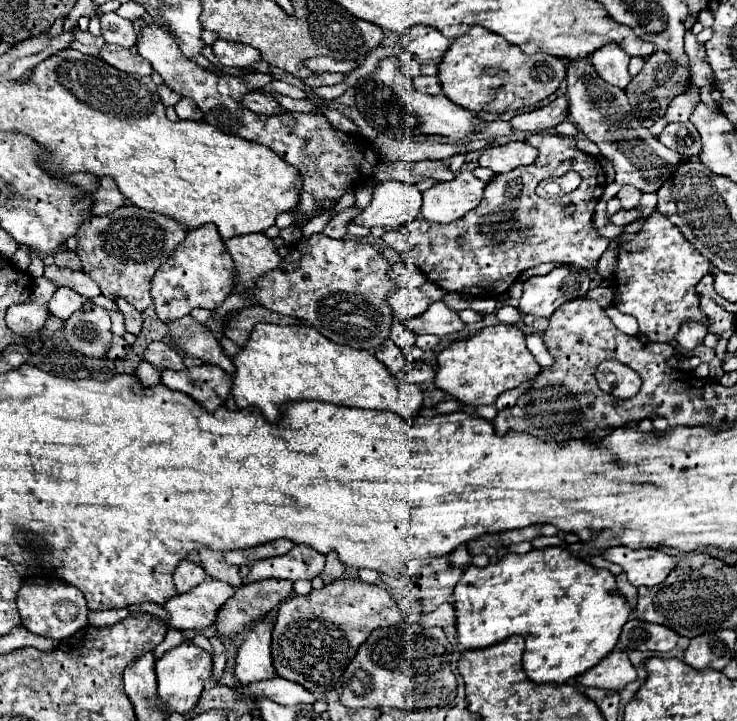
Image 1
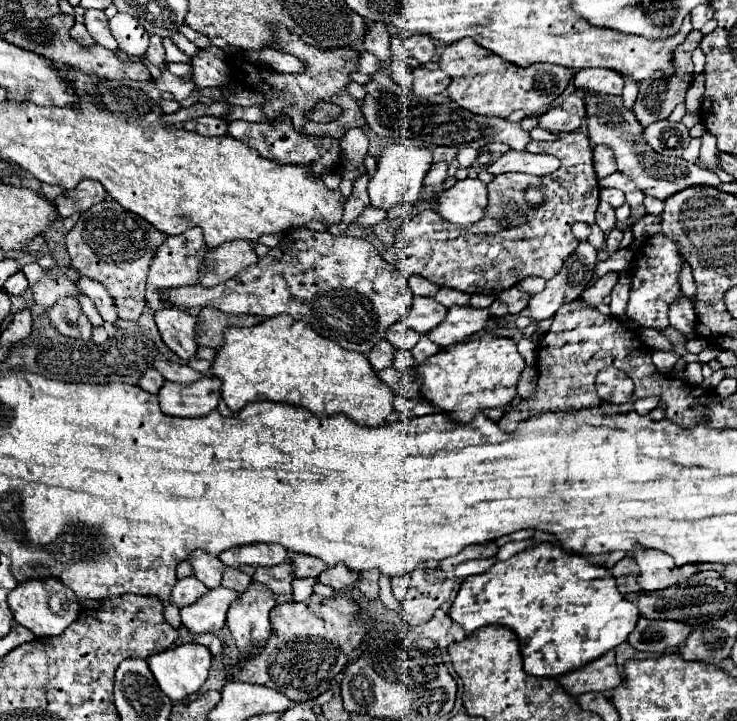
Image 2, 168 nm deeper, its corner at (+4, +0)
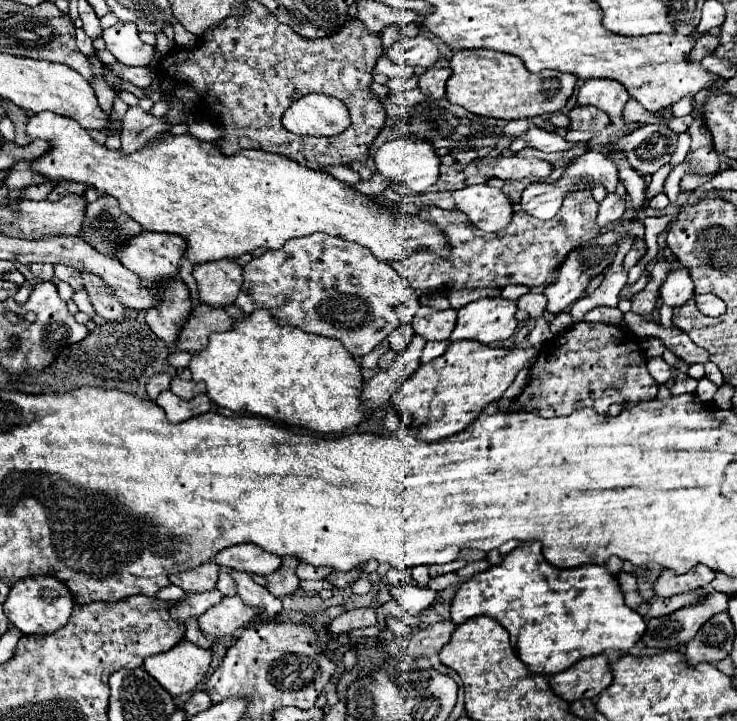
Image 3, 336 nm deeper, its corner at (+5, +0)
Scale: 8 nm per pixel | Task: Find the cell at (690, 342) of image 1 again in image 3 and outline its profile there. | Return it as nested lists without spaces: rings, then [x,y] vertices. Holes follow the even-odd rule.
[[[671,262],[669,264],[669,272],[667,272],[667,280],[661,286],[661,300],[675,308],[681,306],[683,302],[687,302],[693,296],[693,280],[687,272],[687,266],[681,262]]]

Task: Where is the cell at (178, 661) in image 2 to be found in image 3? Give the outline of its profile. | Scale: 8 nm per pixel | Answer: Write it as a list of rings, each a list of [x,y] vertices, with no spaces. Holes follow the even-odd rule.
[[[181,640],[169,652],[149,656],[143,668],[171,694],[191,694],[205,678],[211,664],[211,650]]]

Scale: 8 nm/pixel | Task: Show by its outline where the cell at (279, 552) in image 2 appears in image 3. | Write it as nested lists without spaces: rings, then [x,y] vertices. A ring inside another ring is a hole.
[[[239,544],[239,546],[229,546],[227,550],[221,550],[215,556],[215,562],[219,566],[231,568],[231,570],[241,570],[249,574],[271,574],[281,566],[281,558],[255,546],[255,544]]]

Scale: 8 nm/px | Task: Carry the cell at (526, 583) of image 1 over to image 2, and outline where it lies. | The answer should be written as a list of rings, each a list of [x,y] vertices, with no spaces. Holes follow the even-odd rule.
[[[542,542],[518,552],[510,560],[496,562],[484,574],[468,576],[450,606],[450,618],[464,628],[466,636],[474,634],[482,626],[510,628],[520,640],[524,670],[530,676],[558,678],[566,672],[582,668],[584,664],[590,664],[592,660],[622,644],[634,630],[640,612],[636,604],[628,602],[618,592],[614,576],[604,566],[590,564],[584,556],[570,554],[554,544]]]

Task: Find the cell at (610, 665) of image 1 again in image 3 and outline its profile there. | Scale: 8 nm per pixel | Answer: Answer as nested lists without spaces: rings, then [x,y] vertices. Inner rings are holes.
[[[605,654],[585,658],[571,666],[565,672],[559,672],[549,678],[549,684],[557,696],[567,702],[581,698],[597,698],[613,682],[609,672],[609,660]]]

